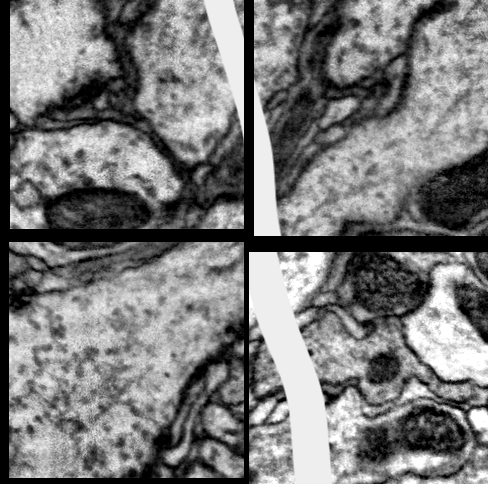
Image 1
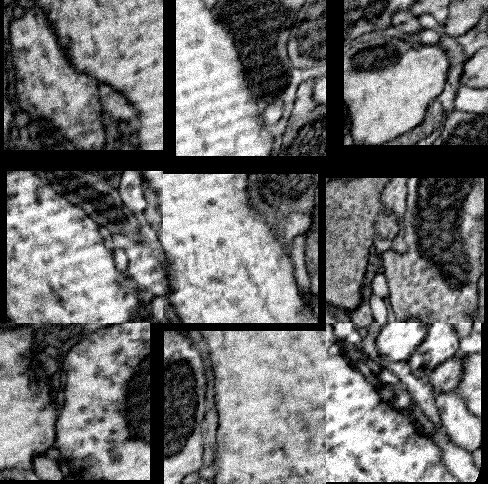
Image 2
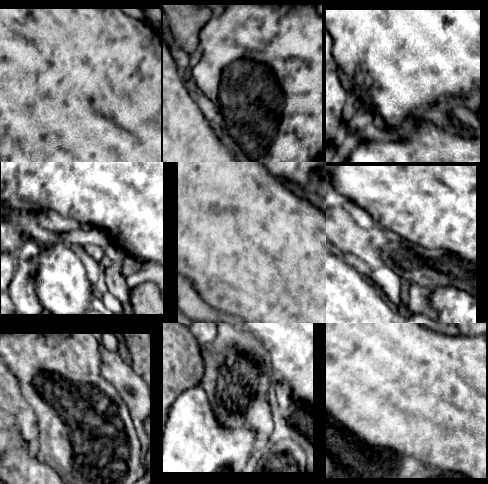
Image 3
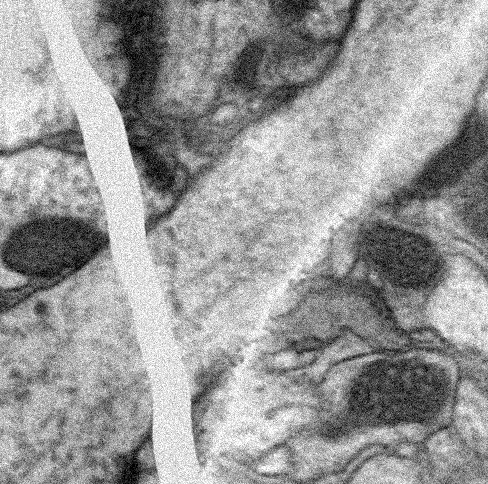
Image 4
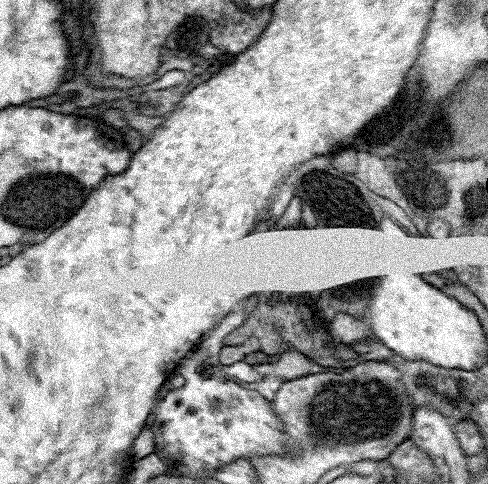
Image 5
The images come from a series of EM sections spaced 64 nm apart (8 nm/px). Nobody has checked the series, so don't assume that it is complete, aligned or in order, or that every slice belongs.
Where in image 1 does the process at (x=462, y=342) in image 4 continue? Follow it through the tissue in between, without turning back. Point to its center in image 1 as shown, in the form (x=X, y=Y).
(x=463, y=333)

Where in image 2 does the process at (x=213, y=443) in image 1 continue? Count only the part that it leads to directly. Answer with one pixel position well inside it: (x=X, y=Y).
(x=443, y=341)

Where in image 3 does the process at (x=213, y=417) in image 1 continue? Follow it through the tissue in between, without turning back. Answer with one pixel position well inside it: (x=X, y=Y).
(x=60, y=283)

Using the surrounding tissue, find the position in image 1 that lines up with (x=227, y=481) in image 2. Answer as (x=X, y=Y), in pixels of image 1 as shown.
(x=50, y=300)

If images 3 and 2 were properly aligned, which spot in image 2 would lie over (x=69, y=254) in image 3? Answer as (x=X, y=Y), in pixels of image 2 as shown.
(x=390, y=352)

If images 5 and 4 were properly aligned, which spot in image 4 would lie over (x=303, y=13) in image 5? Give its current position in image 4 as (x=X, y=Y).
(x=373, y=45)

